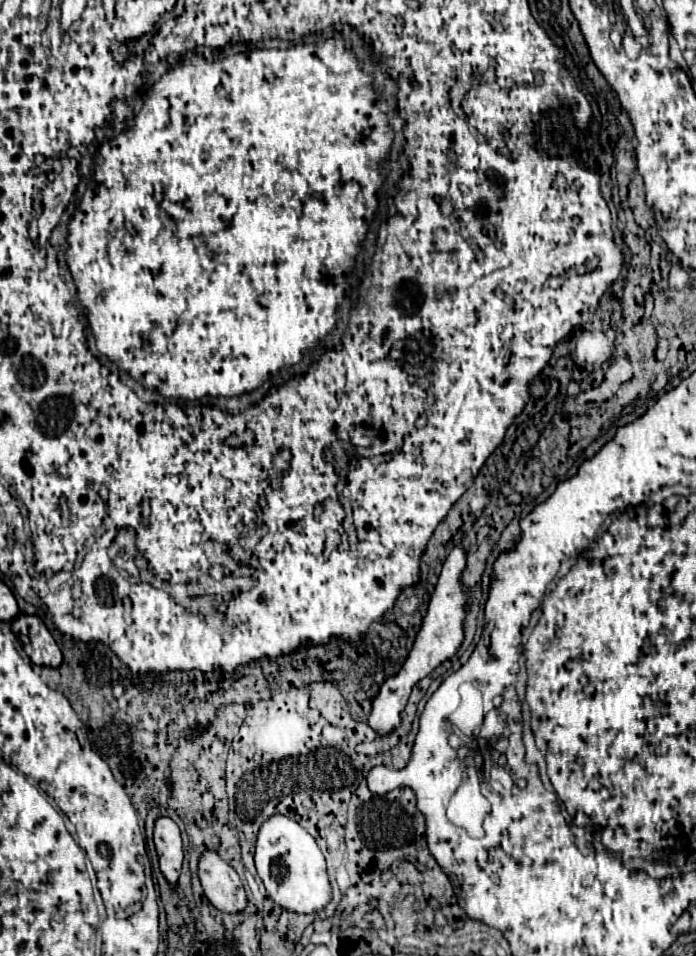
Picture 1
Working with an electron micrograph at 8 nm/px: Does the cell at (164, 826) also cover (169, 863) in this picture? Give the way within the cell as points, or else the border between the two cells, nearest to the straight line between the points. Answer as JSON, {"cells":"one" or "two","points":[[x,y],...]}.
{"cells":"one","points":[[170,858]]}

